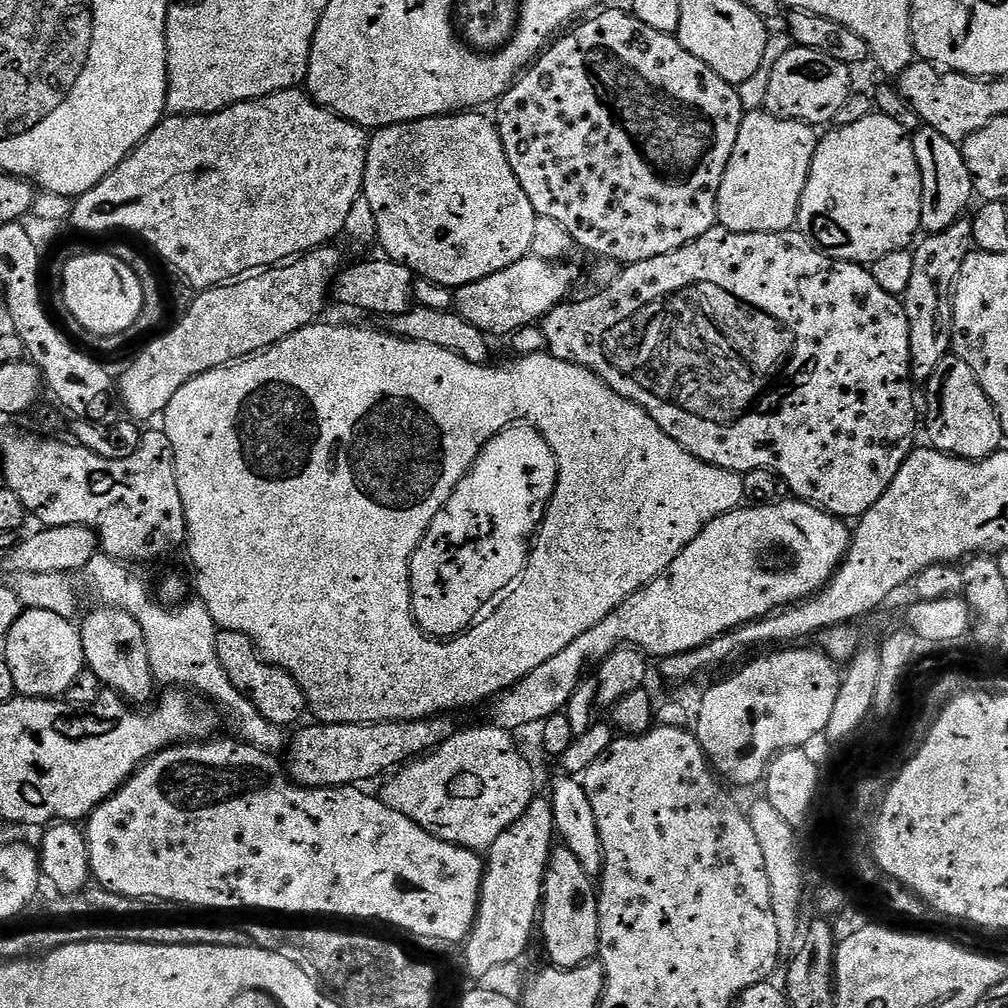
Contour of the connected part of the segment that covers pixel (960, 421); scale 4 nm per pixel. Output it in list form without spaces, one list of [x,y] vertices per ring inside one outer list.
[[[955,354],[942,358],[938,370],[928,379],[928,440],[931,447],[947,456],[960,456],[964,460],[982,460],[1001,450],[1006,440],[996,408],[986,390],[974,378],[974,370]]]

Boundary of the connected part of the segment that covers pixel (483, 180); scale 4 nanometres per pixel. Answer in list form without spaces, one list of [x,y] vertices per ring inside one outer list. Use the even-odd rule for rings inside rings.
[[[465,110],[447,116],[431,116],[409,124],[395,124],[389,128],[373,131],[368,141],[362,195],[370,202],[370,210],[374,210],[374,218],[377,219],[376,239],[379,246],[384,247],[383,255],[406,266],[421,280],[438,282],[453,290],[470,282],[478,282],[490,274],[498,274],[498,270],[506,270],[506,266],[514,266],[514,262],[523,260],[529,255],[534,242],[534,222],[538,218],[534,206],[530,206],[530,198],[526,198],[526,190],[522,190],[514,170],[510,170],[510,158],[506,158],[506,150],[502,150],[502,138],[498,134],[495,123],[489,117],[487,120],[480,115],[484,114],[476,110]]]

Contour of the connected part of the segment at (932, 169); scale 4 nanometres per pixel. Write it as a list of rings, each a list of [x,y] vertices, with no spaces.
[[[920,126],[912,136],[914,154],[918,158],[918,166],[922,174],[922,218],[921,229],[931,234],[941,232],[965,215],[968,203],[974,200],[972,191],[972,175],[966,170],[964,154],[959,143],[949,140],[938,131]]]

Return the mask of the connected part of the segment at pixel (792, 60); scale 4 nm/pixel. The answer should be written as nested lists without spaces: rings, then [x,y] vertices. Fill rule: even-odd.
[[[795,46],[785,47],[782,58],[774,62],[770,74],[770,86],[766,86],[763,111],[783,120],[801,120],[803,124],[831,125],[838,110],[842,110],[846,98],[852,95],[851,67],[822,54],[818,50],[806,50]]]

